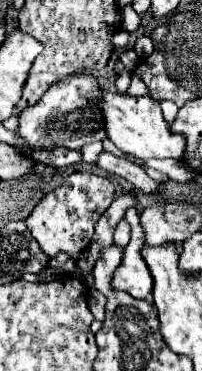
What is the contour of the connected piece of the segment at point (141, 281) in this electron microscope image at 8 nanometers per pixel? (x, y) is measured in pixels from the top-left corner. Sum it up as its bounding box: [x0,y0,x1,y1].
[111,208,153,298]

